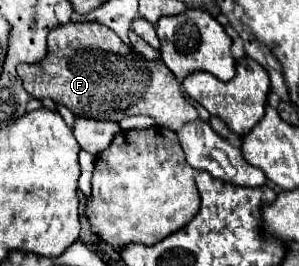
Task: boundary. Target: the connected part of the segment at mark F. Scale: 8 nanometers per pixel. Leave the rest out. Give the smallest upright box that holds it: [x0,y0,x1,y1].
[17,25,199,131]

